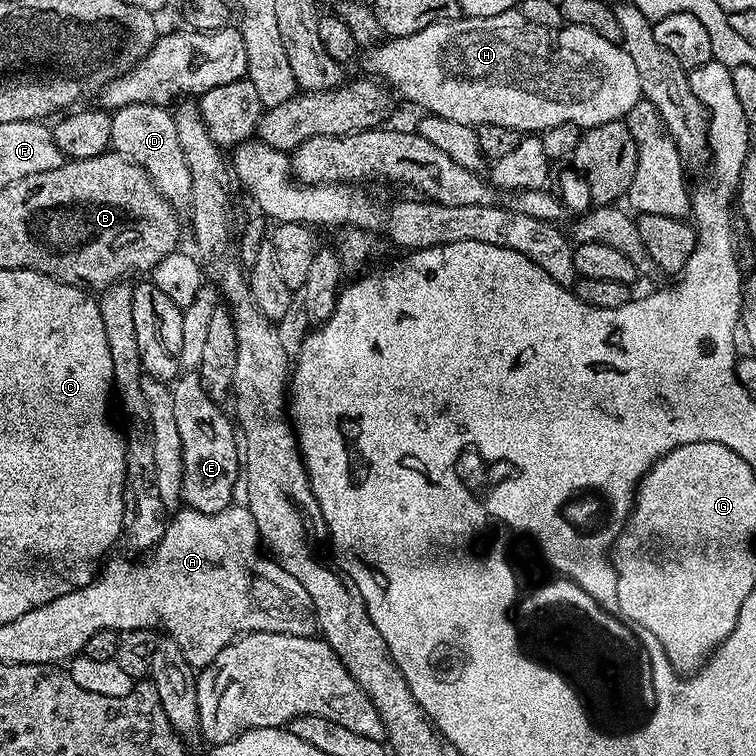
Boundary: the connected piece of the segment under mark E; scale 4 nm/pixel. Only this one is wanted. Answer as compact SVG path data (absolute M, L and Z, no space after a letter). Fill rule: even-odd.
M188 370L171 385L174 422L178 426L180 453L184 477L180 499L196 512L214 514L233 503L236 480L242 476L242 452L238 447L238 432L233 421L223 412L221 405L206 394L199 375Z

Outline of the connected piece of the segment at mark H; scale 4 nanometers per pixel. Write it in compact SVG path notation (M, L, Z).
M518 10L494 14L493 16L464 16L455 20L443 20L437 24L426 26L426 30L418 30L418 34L409 36L393 36L385 39L367 49L368 57L364 60L365 73L371 74L377 81L383 82L397 97L409 100L420 108L425 108L425 113L441 116L450 122L458 122L469 126L481 124L493 124L494 126L510 126L515 132L521 134L539 134L545 132L550 126L562 126L563 124L576 124L582 130L596 127L611 120L623 121L635 109L636 104L642 98L640 95L640 83L638 82L638 69L634 67L634 58L626 54L626 50L620 44L606 42L594 30L586 30L586 26L567 25L555 34L542 26L534 26L534 22L526 22Z

